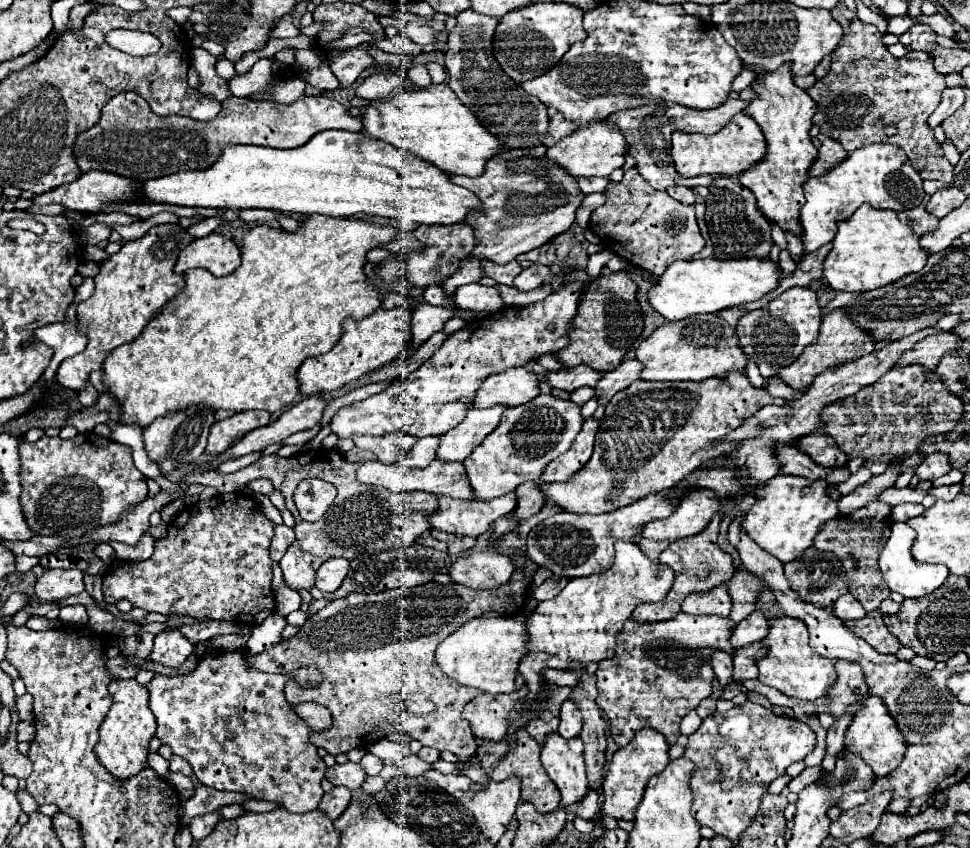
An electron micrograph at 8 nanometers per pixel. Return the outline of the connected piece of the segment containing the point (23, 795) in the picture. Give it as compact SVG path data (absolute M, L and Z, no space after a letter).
M17 791L17 799L19 799L19 803L21 803L21 807L23 807L25 813L33 813L33 811L39 809L37 801L27 791Z

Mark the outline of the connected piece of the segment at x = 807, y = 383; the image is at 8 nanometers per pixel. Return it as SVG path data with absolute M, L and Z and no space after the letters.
M837 309L837 311L823 317L823 323L821 323L821 329L819 329L819 339L815 343L807 345L807 349L803 349L803 353L789 367L783 367L781 371L777 371L777 375L791 389L807 391L811 387L813 379L817 375L821 375L823 371L835 369L835 367L839 367L843 363L855 361L859 357L865 357L865 355L869 355L873 351L875 351L873 339L865 331L859 331L859 327L851 327L851 323L847 323L847 319L843 319L843 311Z

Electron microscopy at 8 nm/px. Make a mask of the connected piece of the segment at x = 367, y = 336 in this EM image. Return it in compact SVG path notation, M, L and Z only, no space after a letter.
M403 307L395 309L377 309L369 317L355 321L355 319L345 319L343 323L343 337L339 343L329 351L319 357L309 357L299 369L299 383L301 383L301 393L303 395L315 395L323 391L333 391L341 389L343 385L357 381L365 373L379 369L381 365L393 361L405 345L411 341L411 311Z

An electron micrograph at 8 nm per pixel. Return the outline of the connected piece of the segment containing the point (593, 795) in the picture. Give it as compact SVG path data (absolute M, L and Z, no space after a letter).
M589 791L583 797L581 805L577 807L577 817L585 819L585 821L591 821L595 817L595 813L597 813L597 807L599 807L599 793L597 791Z

